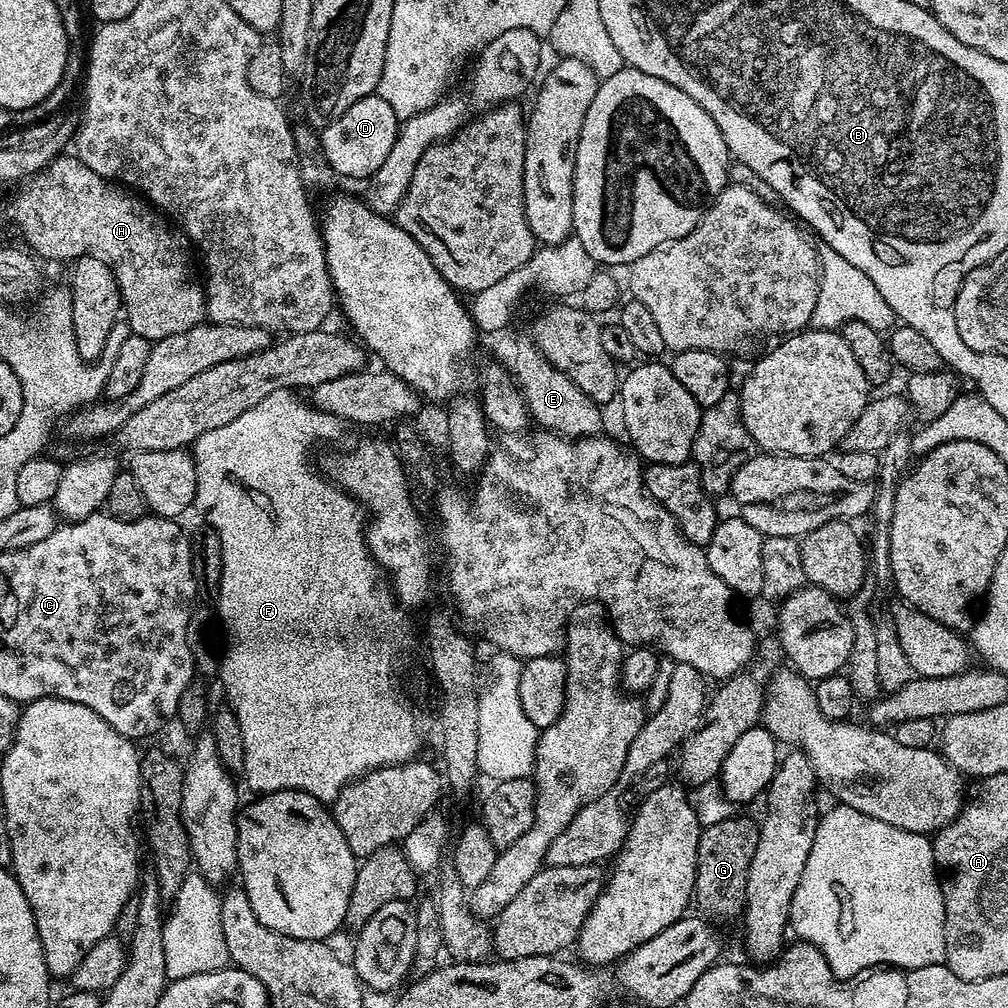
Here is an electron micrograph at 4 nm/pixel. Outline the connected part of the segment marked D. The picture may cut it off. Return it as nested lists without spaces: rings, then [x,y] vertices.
[[[373,94],[354,102],[339,116],[329,119],[324,132],[319,133],[320,151],[323,152],[329,169],[352,180],[367,181],[386,162],[386,154],[394,146],[398,135],[398,121],[394,110],[386,106],[379,94]]]

